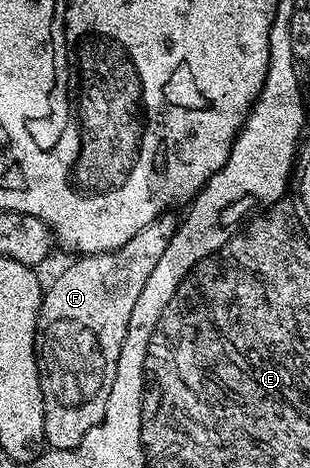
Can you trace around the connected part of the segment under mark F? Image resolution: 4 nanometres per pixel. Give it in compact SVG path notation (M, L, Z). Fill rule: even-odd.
M164 214L157 217L145 230L133 234L125 246L115 252L102 252L93 256L79 256L55 281L46 285L35 331L35 356L39 359L39 381L45 410L43 439L51 450L75 448L105 418L105 406L109 406L109 394L117 378L117 362L121 358L121 346L129 330L129 318L133 318L133 306L153 274L153 266L161 262L161 254L173 238L177 227L176 217Z

